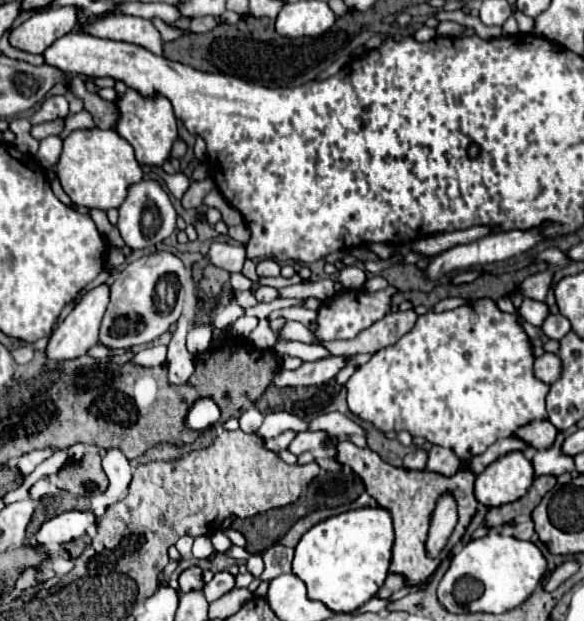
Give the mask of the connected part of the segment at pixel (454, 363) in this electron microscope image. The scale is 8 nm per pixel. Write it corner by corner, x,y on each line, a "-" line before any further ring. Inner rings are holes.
478,300
476,306
460,306
456,310
450,310
450,312
442,312
442,314
436,314
436,312
428,312
424,316
418,318
416,326
412,328
412,332
408,332
406,336
402,336
394,346
390,348
384,348
384,350
378,350
372,360
368,364
364,364
362,368
358,368
354,372
354,376
346,382
346,390
348,390
348,406
350,410
362,418
362,420
368,420
372,422
376,428
388,432
388,430
408,430
412,436
422,436
426,438
428,442
432,444
438,444
438,446
444,446
444,448
452,448
456,452
456,456
460,460
466,460
474,454
482,454
492,442
500,440
500,438
506,438
512,434
514,428
522,426
522,424
528,424
532,420
542,420
546,418
546,408
544,408
544,398
546,398
546,392
548,392
548,384
540,382
534,372
532,372
532,362
534,362
534,356
532,356
532,348
528,344
528,336
524,334
522,326
518,324
518,318
516,314
506,314
506,312
500,312
498,306
492,302
492,300

